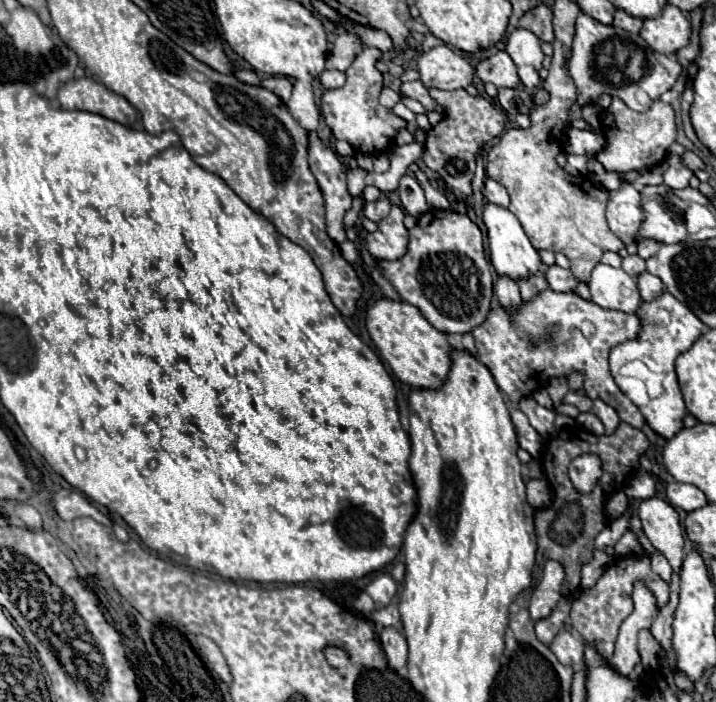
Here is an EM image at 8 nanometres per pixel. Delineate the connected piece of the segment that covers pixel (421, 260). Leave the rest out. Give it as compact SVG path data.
M428 210L418 218L418 224L410 230L410 246L408 252L396 262L380 262L376 272L372 274L374 282L382 288L386 298L396 298L400 302L408 302L416 306L440 332L448 334L466 334L472 332L474 326L480 326L490 312L492 300L492 272L490 260L486 260L482 232L480 228L466 216L452 210Z

